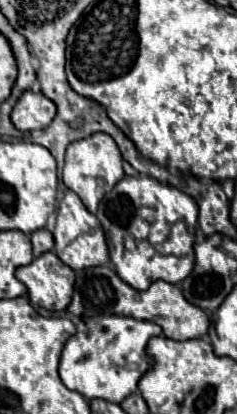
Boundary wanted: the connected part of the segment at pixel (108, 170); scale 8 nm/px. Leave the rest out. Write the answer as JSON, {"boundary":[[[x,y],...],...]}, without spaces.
{"boundary":[[[96,133],[88,139],[80,139],[80,141],[70,143],[70,147],[66,151],[66,165],[62,171],[62,181],[68,189],[72,189],[82,199],[84,207],[90,213],[96,213],[102,197],[108,191],[112,191],[114,183],[118,183],[118,179],[122,179],[122,177],[124,177],[122,155],[120,155],[120,149],[110,135]]]}

